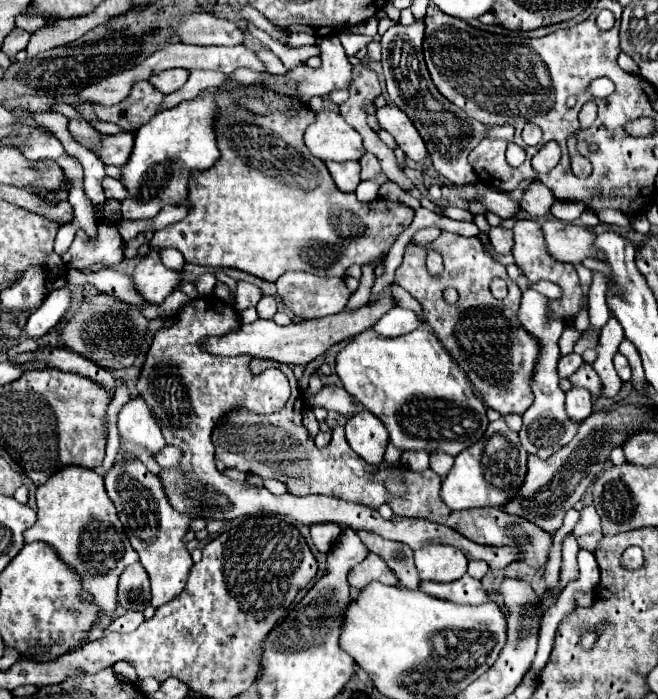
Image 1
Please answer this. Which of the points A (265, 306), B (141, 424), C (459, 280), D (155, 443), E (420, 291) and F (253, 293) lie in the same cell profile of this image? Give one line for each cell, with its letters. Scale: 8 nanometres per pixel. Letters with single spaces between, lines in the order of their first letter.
A
B D
C E
F

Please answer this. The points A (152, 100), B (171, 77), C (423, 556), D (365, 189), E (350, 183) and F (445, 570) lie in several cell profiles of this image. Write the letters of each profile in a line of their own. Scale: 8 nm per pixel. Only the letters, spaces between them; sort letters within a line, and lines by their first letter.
A
B
C F
D
E

